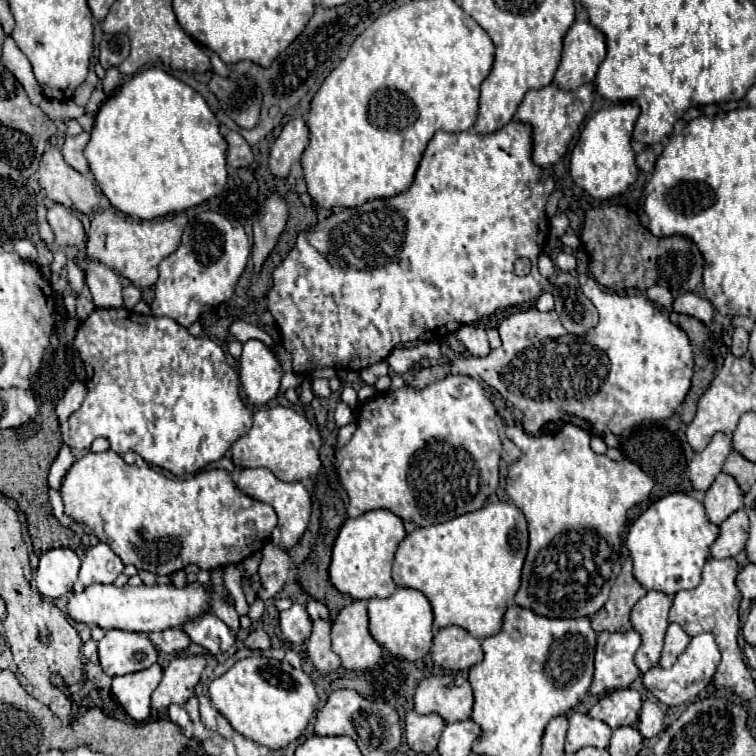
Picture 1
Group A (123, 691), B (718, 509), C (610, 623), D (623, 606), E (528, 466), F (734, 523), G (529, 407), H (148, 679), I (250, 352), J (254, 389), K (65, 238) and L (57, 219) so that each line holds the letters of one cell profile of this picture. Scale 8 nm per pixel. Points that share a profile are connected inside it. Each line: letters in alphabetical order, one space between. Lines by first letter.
A H
B
C D
E
F
G
I J
K L

